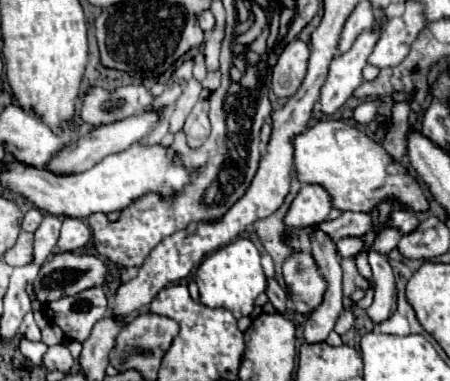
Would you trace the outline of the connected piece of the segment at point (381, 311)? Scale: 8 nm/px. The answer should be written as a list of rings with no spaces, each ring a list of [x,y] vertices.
[[[370,251],[370,267],[372,267],[376,289],[374,289],[374,303],[368,309],[368,317],[374,323],[382,323],[384,319],[388,319],[390,309],[392,309],[392,297],[396,291],[394,275],[392,275],[388,257],[376,251]]]

